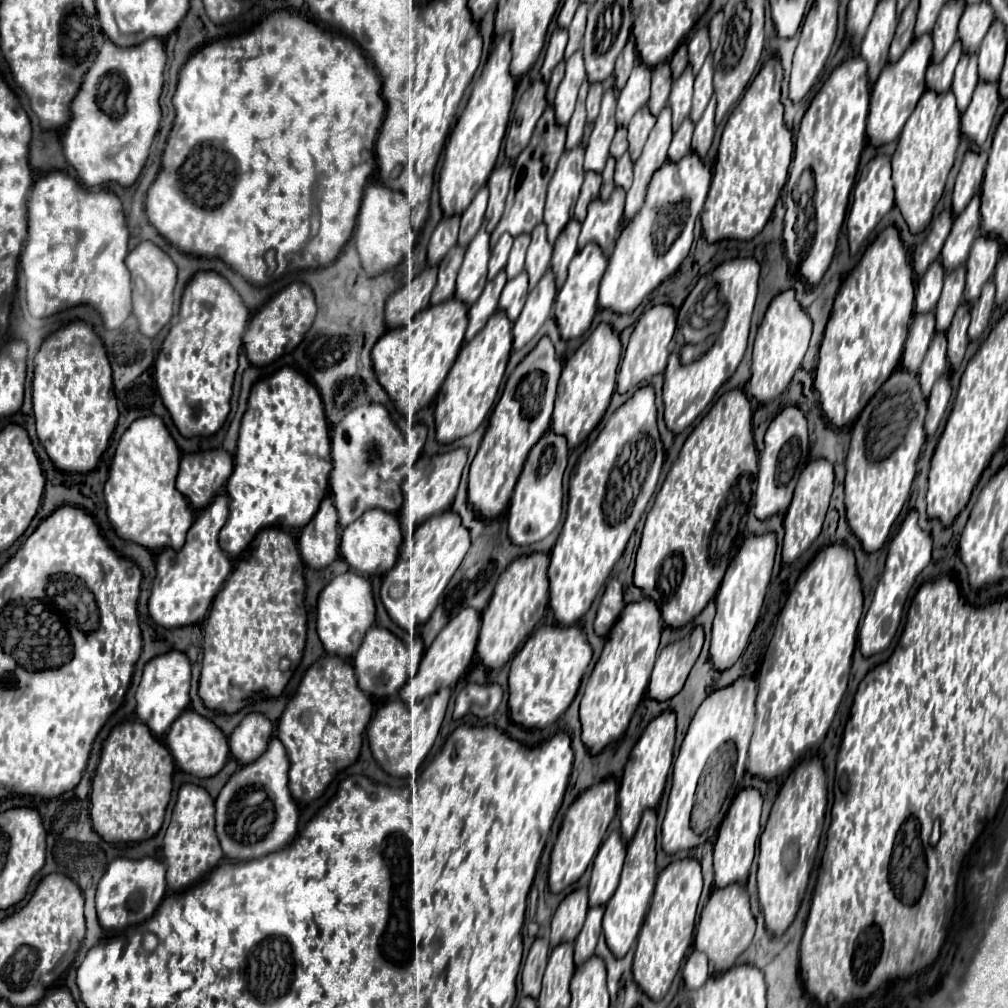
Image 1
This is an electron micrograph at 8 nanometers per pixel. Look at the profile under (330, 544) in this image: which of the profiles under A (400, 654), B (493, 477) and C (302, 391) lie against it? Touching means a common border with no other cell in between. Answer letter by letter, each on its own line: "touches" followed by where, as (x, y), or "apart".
A: apart
B: apart
C: touches (315, 511)

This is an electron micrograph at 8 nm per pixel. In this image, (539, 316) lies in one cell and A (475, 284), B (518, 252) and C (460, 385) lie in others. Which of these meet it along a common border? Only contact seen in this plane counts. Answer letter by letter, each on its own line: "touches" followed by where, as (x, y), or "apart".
A: apart
B: apart
C: touches (512, 335)

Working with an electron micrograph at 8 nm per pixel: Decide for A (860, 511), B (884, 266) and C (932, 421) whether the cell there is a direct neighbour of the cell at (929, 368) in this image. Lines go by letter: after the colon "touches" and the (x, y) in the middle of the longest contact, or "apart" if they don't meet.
A: touches (920, 386)
B: apart
C: touches (934, 382)

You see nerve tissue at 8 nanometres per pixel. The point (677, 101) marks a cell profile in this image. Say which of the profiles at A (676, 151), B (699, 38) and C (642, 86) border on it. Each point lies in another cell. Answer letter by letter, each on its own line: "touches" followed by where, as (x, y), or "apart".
A: touches (681, 122)
B: touches (692, 69)
C: apart

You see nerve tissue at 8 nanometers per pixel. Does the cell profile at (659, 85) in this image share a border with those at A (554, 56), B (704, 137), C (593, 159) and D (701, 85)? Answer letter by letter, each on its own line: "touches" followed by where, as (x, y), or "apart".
A: apart
B: apart
C: apart
D: apart

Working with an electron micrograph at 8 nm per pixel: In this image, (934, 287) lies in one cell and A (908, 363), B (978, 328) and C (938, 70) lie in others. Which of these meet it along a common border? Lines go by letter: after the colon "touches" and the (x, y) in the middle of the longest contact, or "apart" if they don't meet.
A: touches (924, 312)
B: apart
C: apart

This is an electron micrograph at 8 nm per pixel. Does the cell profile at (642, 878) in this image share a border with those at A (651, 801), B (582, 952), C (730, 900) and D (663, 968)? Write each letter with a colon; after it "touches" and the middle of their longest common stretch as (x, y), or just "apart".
A: touches (639, 822)
B: touches (601, 920)
C: apart
D: touches (647, 911)

